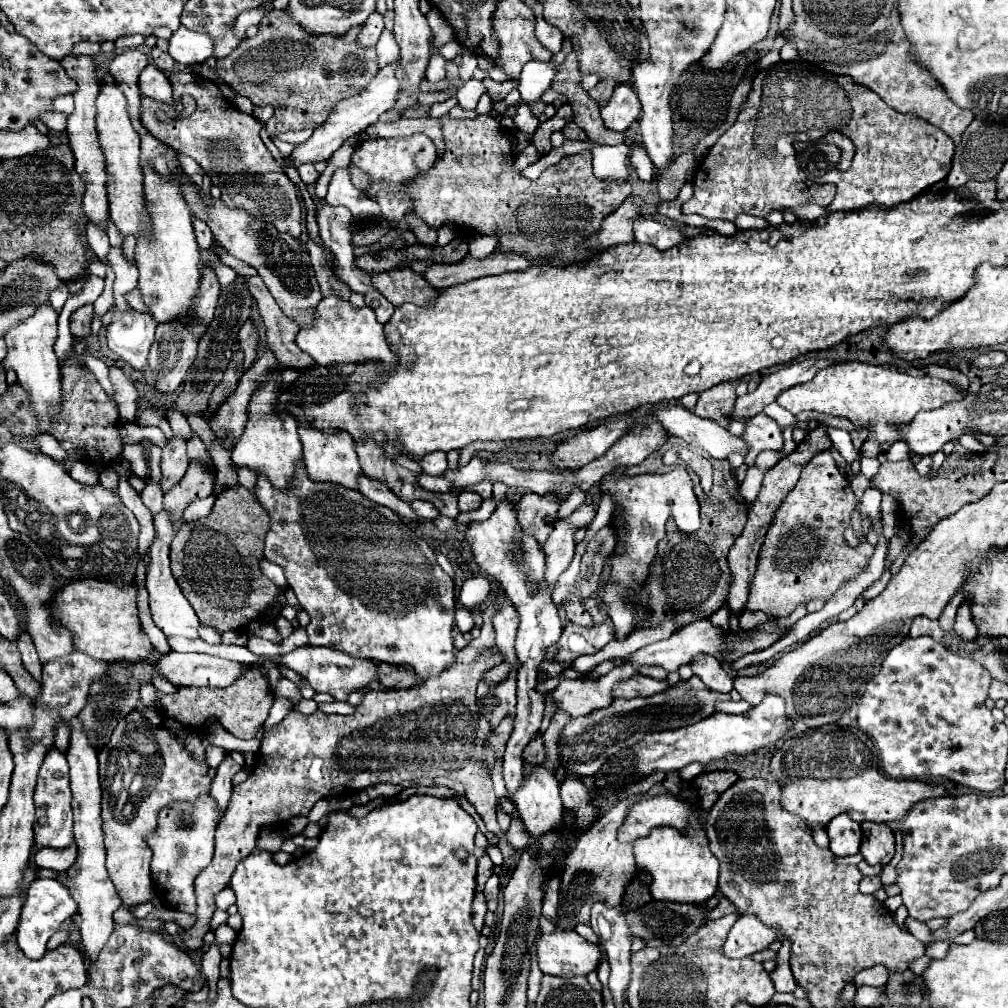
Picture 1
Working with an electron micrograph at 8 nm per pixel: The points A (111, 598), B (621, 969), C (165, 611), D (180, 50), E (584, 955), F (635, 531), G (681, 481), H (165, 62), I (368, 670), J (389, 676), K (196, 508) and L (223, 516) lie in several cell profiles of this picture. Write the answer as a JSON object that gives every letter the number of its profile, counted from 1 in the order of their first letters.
{"A":1,"B":2,"C":3,"D":4,"E":5,"F":6,"G":6,"H":7,"I":8,"J":9,"K":10,"L":11}

